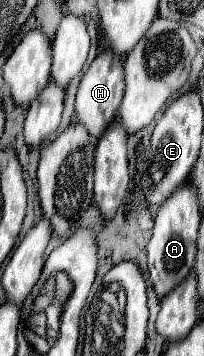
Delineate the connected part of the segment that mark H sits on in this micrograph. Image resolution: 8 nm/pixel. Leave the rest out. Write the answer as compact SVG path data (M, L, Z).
M111 49L101 51L93 59L93 63L89 65L87 73L81 79L79 91L77 91L77 103L75 103L75 115L77 115L79 123L83 123L87 127L91 137L97 139L103 133L103 129L107 129L107 125L115 119L115 113L123 99L123 89L125 89L125 77L123 77L121 57L117 53L113 53Z

